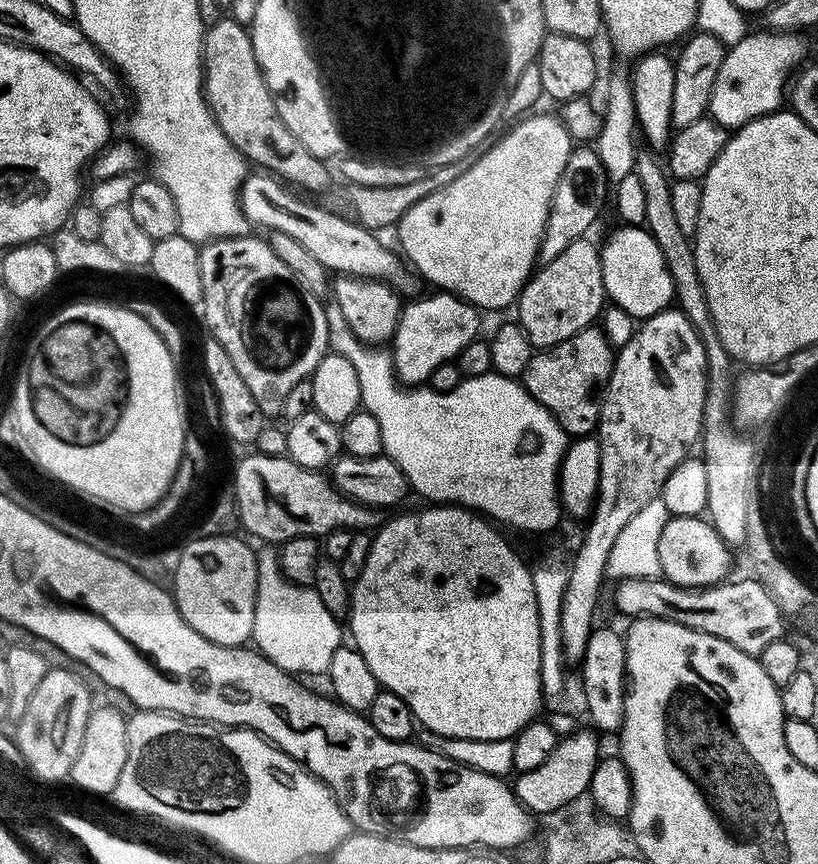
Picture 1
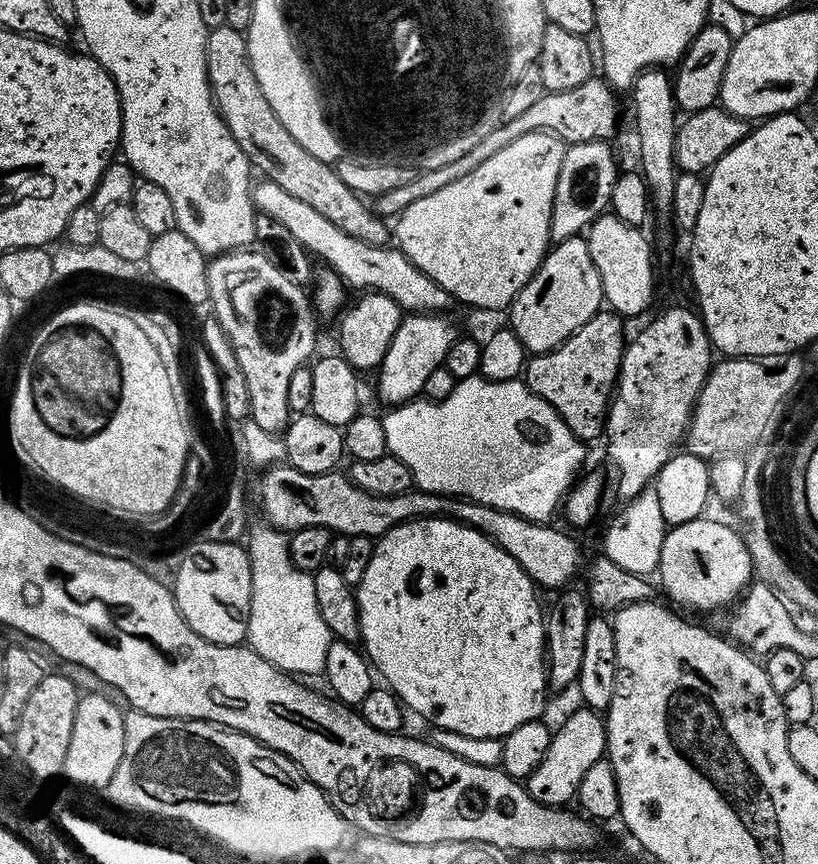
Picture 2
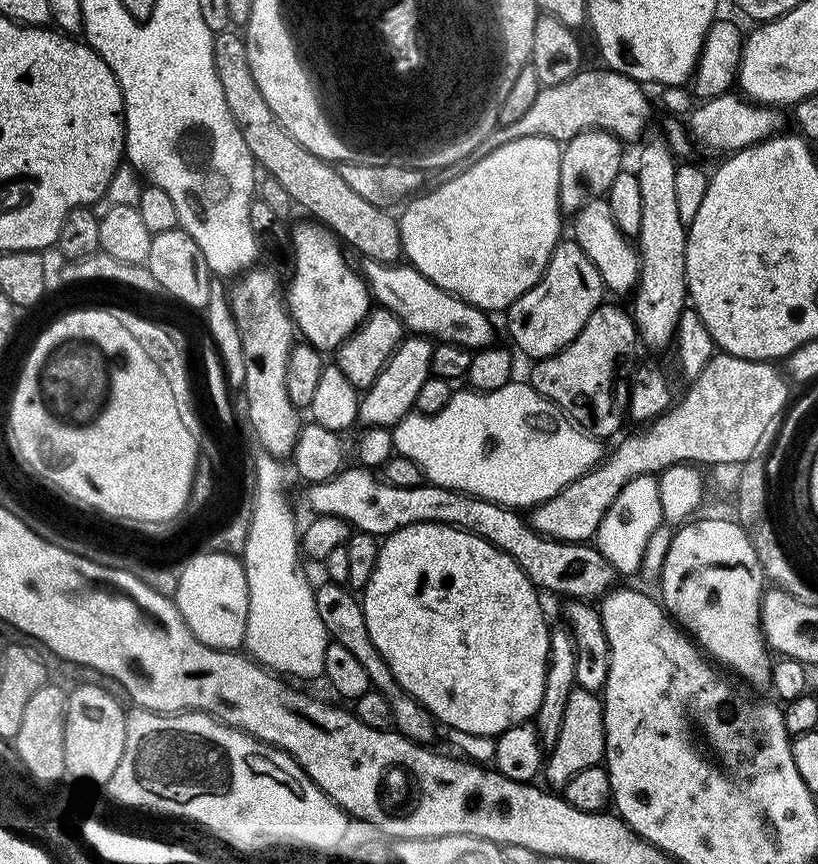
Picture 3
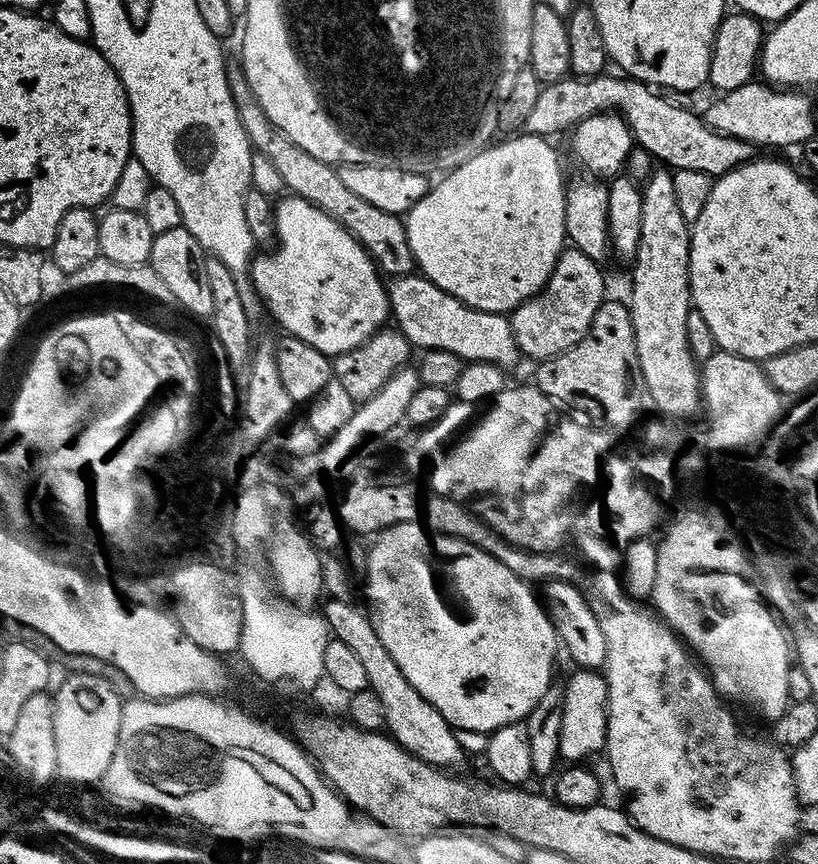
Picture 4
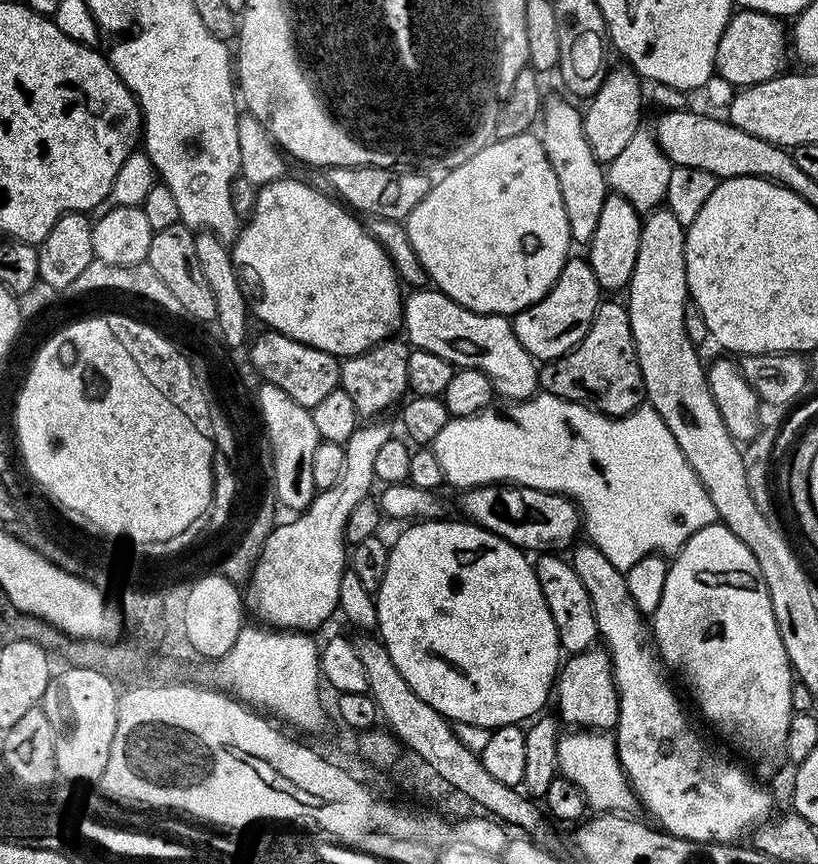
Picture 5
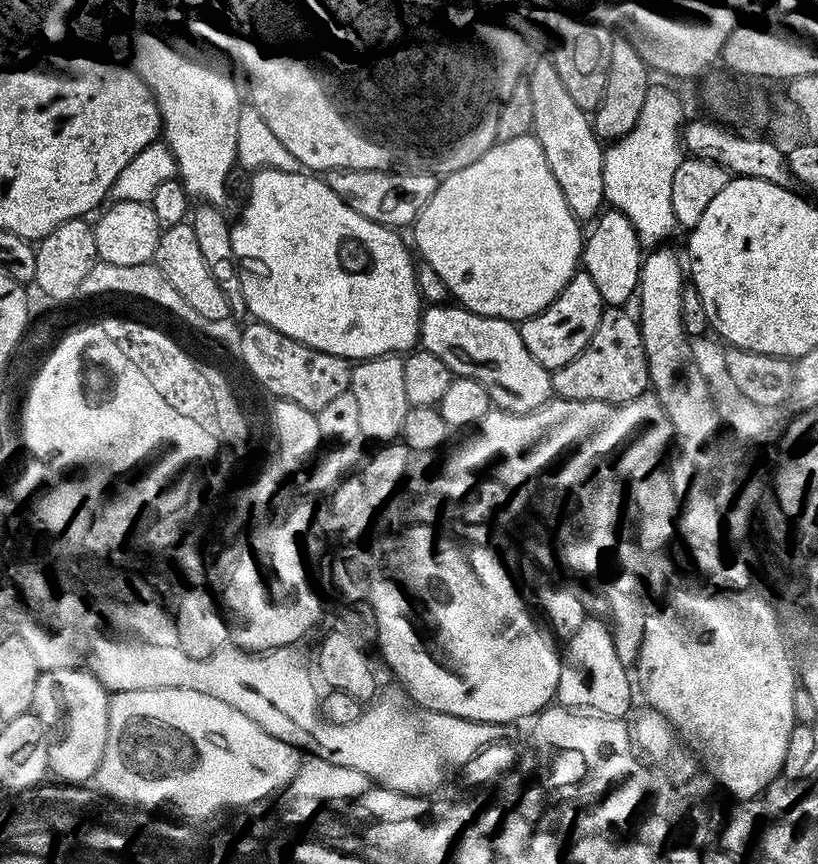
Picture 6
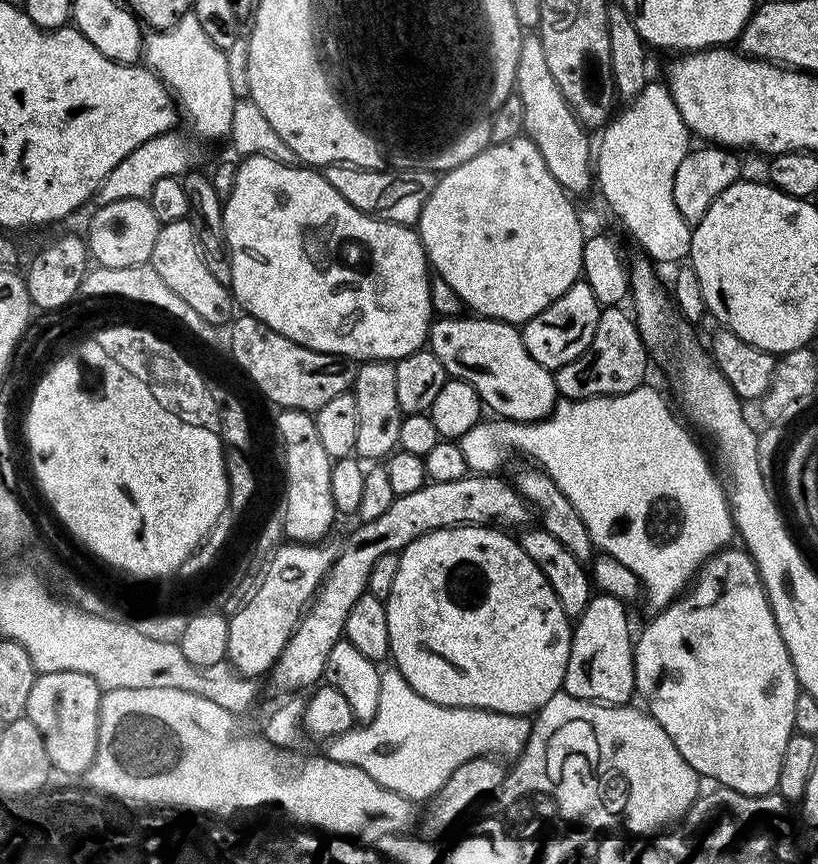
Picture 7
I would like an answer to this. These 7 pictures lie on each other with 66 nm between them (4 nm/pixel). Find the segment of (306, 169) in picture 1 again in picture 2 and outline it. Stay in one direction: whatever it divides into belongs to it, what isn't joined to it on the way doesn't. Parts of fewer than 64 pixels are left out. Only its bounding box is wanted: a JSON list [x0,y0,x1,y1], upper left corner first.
[206,26,390,245]

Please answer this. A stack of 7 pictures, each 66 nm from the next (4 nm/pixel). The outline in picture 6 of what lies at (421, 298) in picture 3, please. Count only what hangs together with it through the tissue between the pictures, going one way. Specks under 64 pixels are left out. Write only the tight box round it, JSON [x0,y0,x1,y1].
[419,302,553,416]

